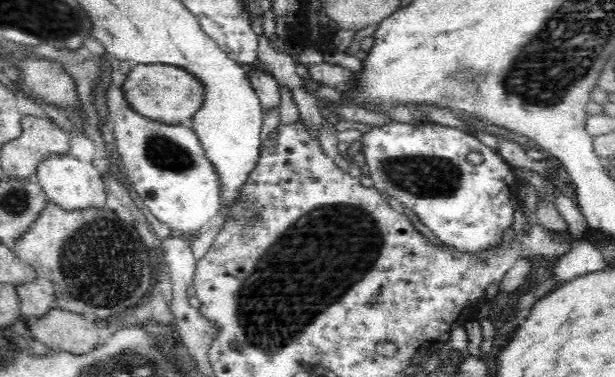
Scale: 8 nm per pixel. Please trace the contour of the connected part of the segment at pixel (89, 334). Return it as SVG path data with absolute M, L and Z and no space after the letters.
M52 309L44 320L27 320L34 341L46 345L53 353L82 357L99 347L101 337L96 323L74 313Z

